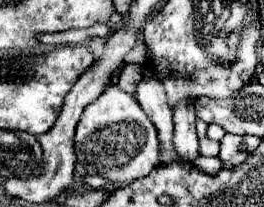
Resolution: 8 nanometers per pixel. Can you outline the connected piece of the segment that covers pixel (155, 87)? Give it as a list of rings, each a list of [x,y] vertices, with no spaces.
[[[148,67],[144,69],[142,81],[138,83],[136,99],[142,105],[142,109],[146,111],[146,115],[150,117],[150,121],[158,127],[158,135],[162,141],[162,165],[178,161],[180,157],[176,155],[176,151],[172,147],[172,131],[174,131],[172,109],[166,101],[166,93],[162,91],[162,83],[158,83],[158,79],[154,79],[154,71]]]

